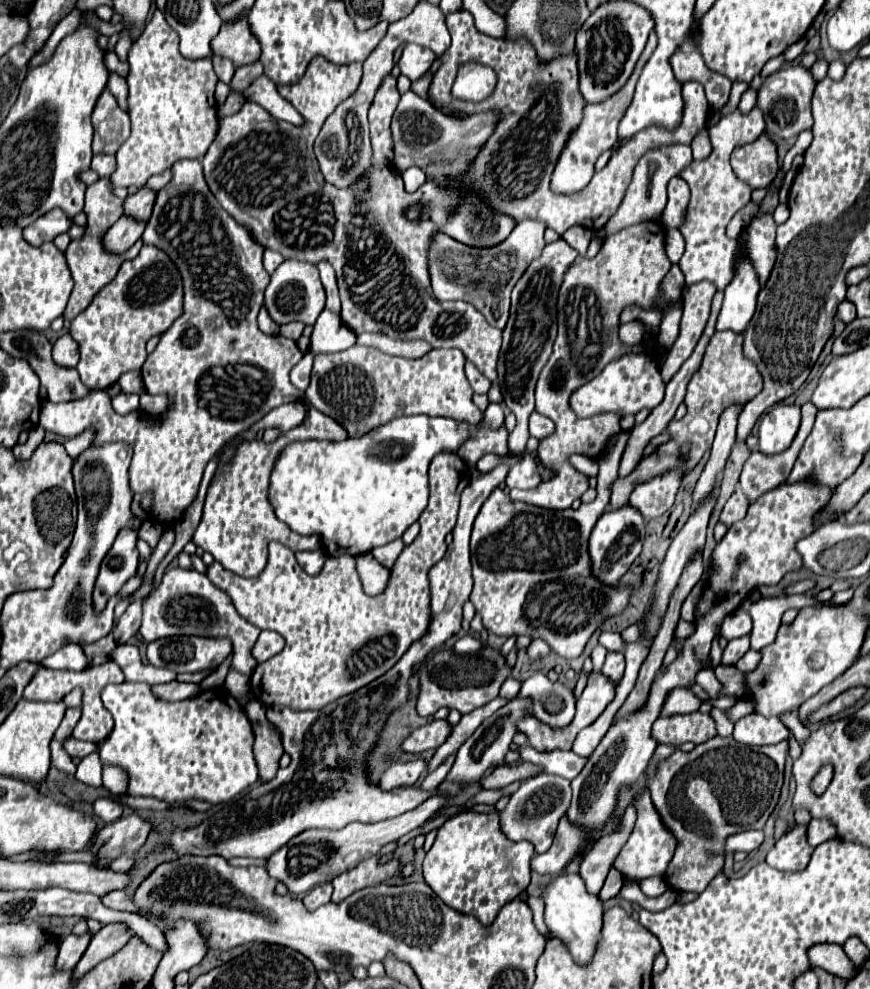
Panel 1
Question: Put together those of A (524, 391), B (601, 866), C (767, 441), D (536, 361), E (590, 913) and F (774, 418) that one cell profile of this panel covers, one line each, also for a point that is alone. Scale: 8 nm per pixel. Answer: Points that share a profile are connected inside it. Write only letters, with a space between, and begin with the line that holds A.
A D
B
C F
E

